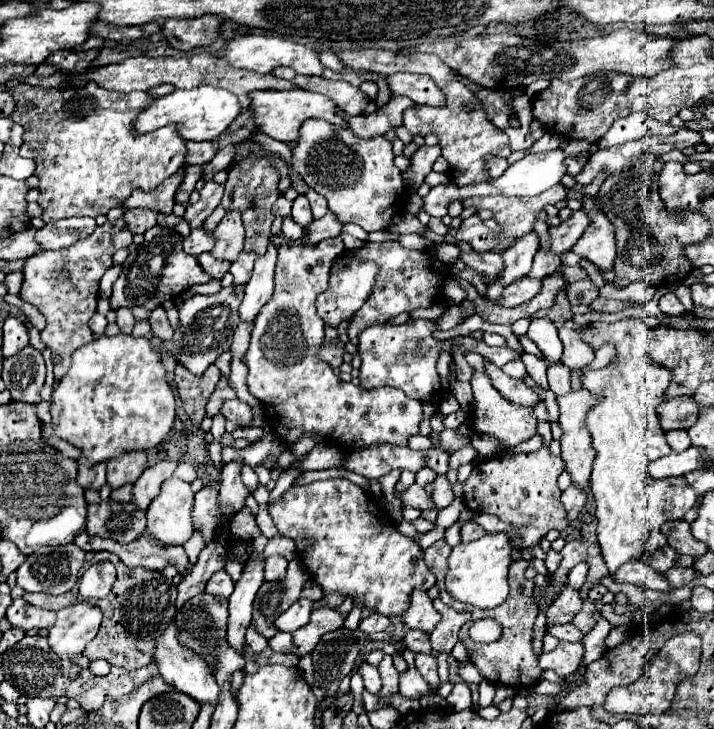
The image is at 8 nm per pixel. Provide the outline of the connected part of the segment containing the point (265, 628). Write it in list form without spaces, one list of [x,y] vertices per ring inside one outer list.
[[[293,559],[281,583],[265,581],[259,587],[253,607],[253,619],[251,619],[253,621],[251,625],[257,629],[259,635],[269,639],[277,633],[273,621],[299,599],[299,593],[307,581],[309,581],[307,569],[297,559]]]

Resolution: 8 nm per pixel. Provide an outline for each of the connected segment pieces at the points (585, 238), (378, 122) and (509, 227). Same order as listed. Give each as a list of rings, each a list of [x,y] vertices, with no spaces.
[[[589,195],[583,197],[583,211],[591,215],[591,227],[581,235],[581,239],[573,245],[573,253],[589,259],[599,269],[611,269],[615,259],[615,231],[609,219],[599,209],[597,201]]]
[[[393,97],[387,105],[375,109],[371,115],[357,115],[357,117],[347,117],[349,129],[361,137],[361,139],[371,139],[375,135],[383,135],[389,129],[397,129],[403,125],[403,111],[407,107],[413,107],[411,99],[407,97]]]
[[[559,183],[535,197],[477,197],[463,201],[463,207],[475,205],[477,209],[489,209],[495,215],[495,221],[503,227],[503,237],[521,237],[533,231],[533,221],[537,213],[547,205],[555,205],[567,197],[567,189]]]

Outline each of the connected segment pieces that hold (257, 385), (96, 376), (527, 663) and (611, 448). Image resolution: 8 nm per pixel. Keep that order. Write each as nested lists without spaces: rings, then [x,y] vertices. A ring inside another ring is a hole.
[[[281,233],[273,235],[271,241],[279,253],[275,293],[257,315],[251,343],[243,357],[249,369],[249,393],[265,405],[271,427],[287,445],[293,445],[301,435],[321,435],[349,451],[379,443],[407,445],[407,439],[419,433],[423,419],[421,401],[409,399],[403,391],[391,387],[363,389],[353,383],[343,383],[319,357],[325,323],[317,315],[315,299],[327,289],[331,265],[345,251],[341,237],[317,245],[303,245],[303,239],[289,241]]]
[[[119,333],[115,337],[99,337],[73,353],[73,365],[69,373],[53,391],[51,399],[51,425],[55,435],[81,449],[91,465],[119,459],[127,451],[147,451],[157,447],[171,431],[175,419],[175,395],[165,381],[165,365],[151,349],[151,343],[143,337]]]
[[[445,539],[433,543],[429,549],[425,549],[425,565],[435,573],[437,577],[437,587],[439,587],[439,599],[443,603],[447,603],[449,607],[453,607],[455,611],[469,611],[471,613],[471,619],[461,627],[459,631],[459,641],[465,643],[467,651],[469,651],[469,659],[471,663],[481,671],[481,675],[495,683],[495,685],[509,685],[509,687],[517,687],[517,689],[531,689],[539,677],[541,677],[541,667],[537,667],[535,663],[535,653],[533,653],[533,623],[535,623],[535,617],[539,613],[537,605],[533,603],[533,581],[525,577],[525,569],[529,567],[527,561],[519,559],[519,561],[513,561],[511,567],[509,567],[509,585],[511,585],[511,593],[507,597],[505,603],[501,603],[499,607],[495,609],[479,609],[479,607],[473,607],[469,603],[461,603],[457,599],[453,599],[447,589],[445,589],[445,575],[447,575],[447,557],[451,553],[451,547],[445,543]],[[485,617],[491,617],[495,621],[499,621],[503,625],[503,635],[499,641],[495,643],[489,643],[489,645],[483,645],[483,643],[475,643],[469,639],[467,631],[469,627],[479,621],[479,619],[485,619]]]
[[[621,319],[615,323],[591,323],[581,329],[583,331],[583,341],[591,345],[593,349],[599,349],[603,343],[611,343],[617,349],[615,363],[597,369],[597,371],[585,371],[581,375],[581,385],[583,389],[591,391],[595,395],[597,403],[587,411],[587,429],[593,437],[593,447],[597,449],[597,459],[593,463],[593,473],[591,473],[591,493],[597,505],[597,535],[599,535],[599,545],[601,545],[601,555],[607,563],[609,573],[613,575],[623,563],[631,559],[639,559],[643,553],[653,553],[659,547],[665,547],[665,535],[661,532],[663,523],[681,519],[683,513],[687,513],[695,503],[697,495],[693,489],[685,483],[683,477],[673,477],[673,479],[653,479],[647,473],[649,457],[663,457],[671,453],[671,447],[665,441],[665,433],[659,425],[657,417],[657,405],[663,403],[665,389],[671,381],[671,371],[667,371],[663,365],[655,363],[649,353],[647,353],[647,329],[641,319]]]

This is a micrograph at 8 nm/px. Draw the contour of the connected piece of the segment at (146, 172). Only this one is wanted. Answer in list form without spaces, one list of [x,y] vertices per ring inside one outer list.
[[[87,83],[85,87],[73,87],[73,89],[43,89],[43,87],[31,87],[31,85],[17,85],[11,89],[11,95],[15,99],[15,111],[11,113],[11,119],[15,119],[15,123],[19,123],[25,133],[23,133],[23,145],[19,147],[21,149],[21,155],[23,157],[31,157],[35,163],[37,163],[37,169],[35,169],[35,175],[39,177],[39,199],[37,203],[43,207],[43,215],[41,219],[45,223],[49,221],[59,221],[59,219],[65,219],[65,217],[99,217],[99,215],[107,215],[109,209],[113,207],[121,207],[123,201],[131,195],[131,191],[135,189],[143,189],[143,191],[153,191],[163,179],[171,177],[173,173],[177,173],[181,167],[183,167],[183,161],[185,161],[185,139],[179,137],[175,125],[169,125],[169,127],[161,127],[153,133],[147,133],[147,135],[137,135],[133,131],[133,121],[137,117],[137,113],[141,113],[143,109],[147,109],[151,103],[153,103],[153,97],[145,91],[131,91],[131,93],[119,93],[119,91],[109,91],[109,89],[103,89],[95,83]]]

